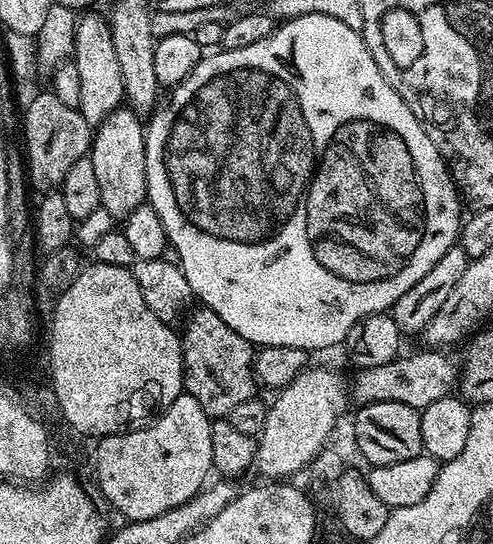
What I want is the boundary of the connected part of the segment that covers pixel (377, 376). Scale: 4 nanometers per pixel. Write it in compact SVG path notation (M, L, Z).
M422 348L419 354L410 354L393 358L380 368L358 370L352 378L352 398L358 404L367 402L395 402L408 404L421 412L436 400L444 400L455 393L460 382L460 366L449 358L449 353L438 348Z

